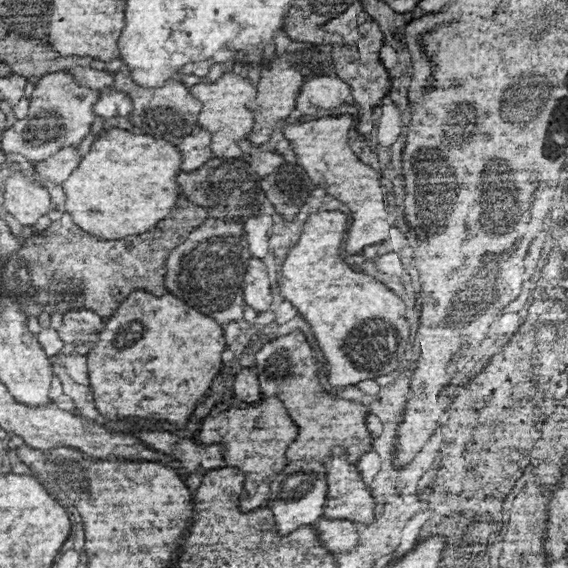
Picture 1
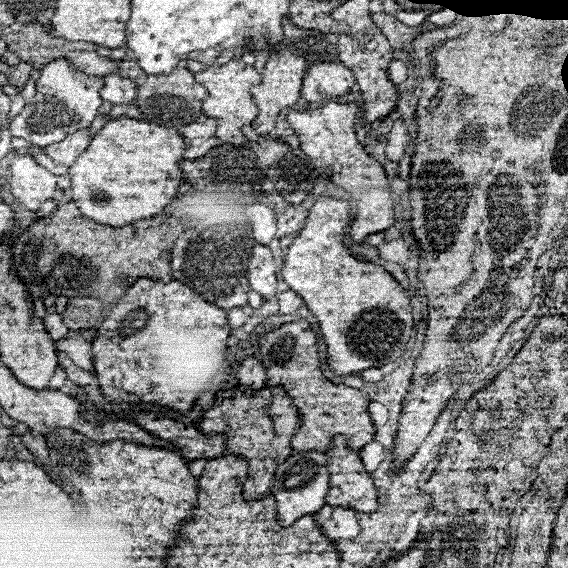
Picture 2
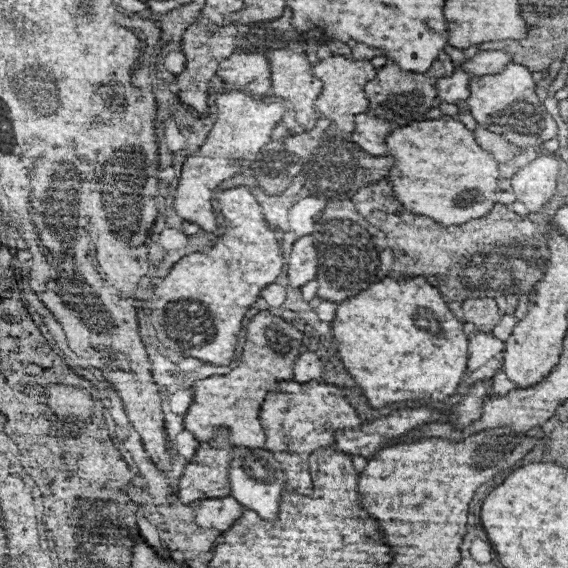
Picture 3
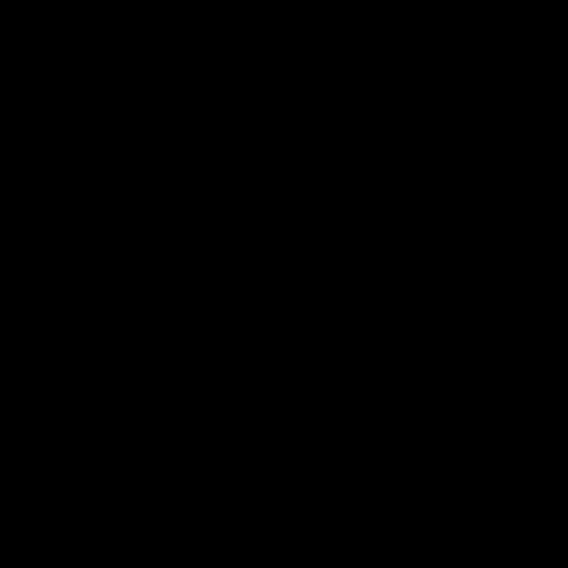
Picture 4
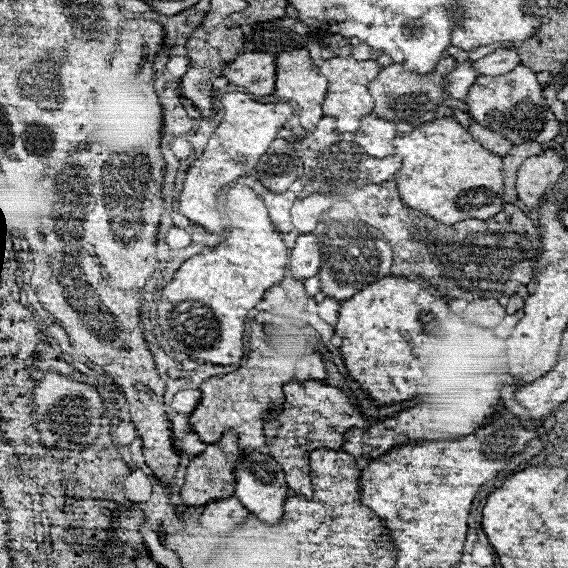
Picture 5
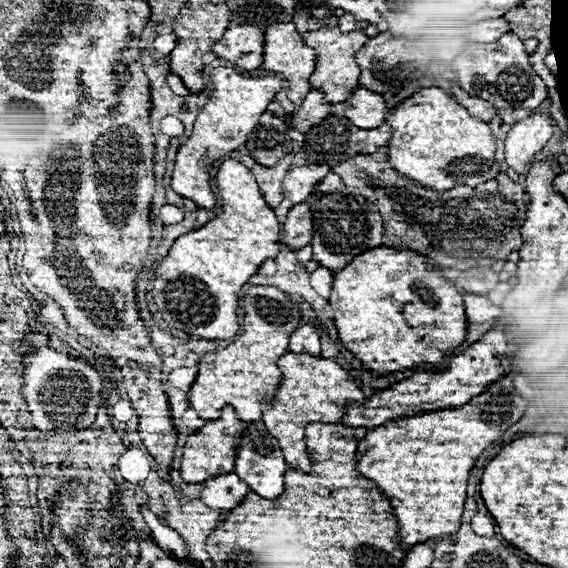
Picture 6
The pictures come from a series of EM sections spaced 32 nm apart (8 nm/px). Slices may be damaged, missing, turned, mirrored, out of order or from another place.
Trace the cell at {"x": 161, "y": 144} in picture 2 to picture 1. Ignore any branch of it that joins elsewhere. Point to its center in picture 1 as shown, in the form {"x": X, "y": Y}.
{"x": 127, "y": 184}

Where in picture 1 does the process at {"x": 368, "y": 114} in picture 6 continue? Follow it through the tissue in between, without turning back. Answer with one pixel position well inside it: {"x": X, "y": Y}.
{"x": 196, "y": 148}

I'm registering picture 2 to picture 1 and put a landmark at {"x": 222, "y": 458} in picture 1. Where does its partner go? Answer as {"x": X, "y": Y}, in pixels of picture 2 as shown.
{"x": 227, "y": 445}

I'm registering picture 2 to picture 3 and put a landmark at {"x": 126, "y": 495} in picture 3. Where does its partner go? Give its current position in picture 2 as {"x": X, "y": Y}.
{"x": 427, "y": 508}

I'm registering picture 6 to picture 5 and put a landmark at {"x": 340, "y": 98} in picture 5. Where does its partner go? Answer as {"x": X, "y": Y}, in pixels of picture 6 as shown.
{"x": 326, "y": 70}

